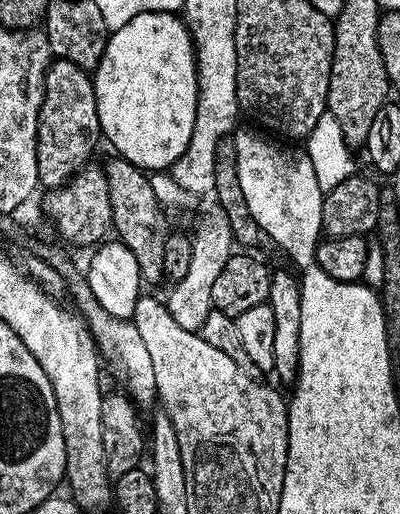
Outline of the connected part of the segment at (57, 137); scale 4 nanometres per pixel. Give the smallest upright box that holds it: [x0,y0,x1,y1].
[37,58,103,188]

